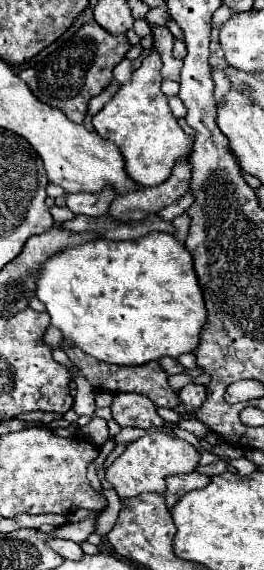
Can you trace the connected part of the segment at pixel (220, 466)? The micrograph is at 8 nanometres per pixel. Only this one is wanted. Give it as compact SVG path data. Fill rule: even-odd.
M218 459L218 461L210 463L210 465L198 465L196 471L198 471L198 473L204 473L204 475L208 475L208 477L214 477L214 475L220 475L220 473L228 471L228 467L230 467L230 465L228 465L224 459Z

